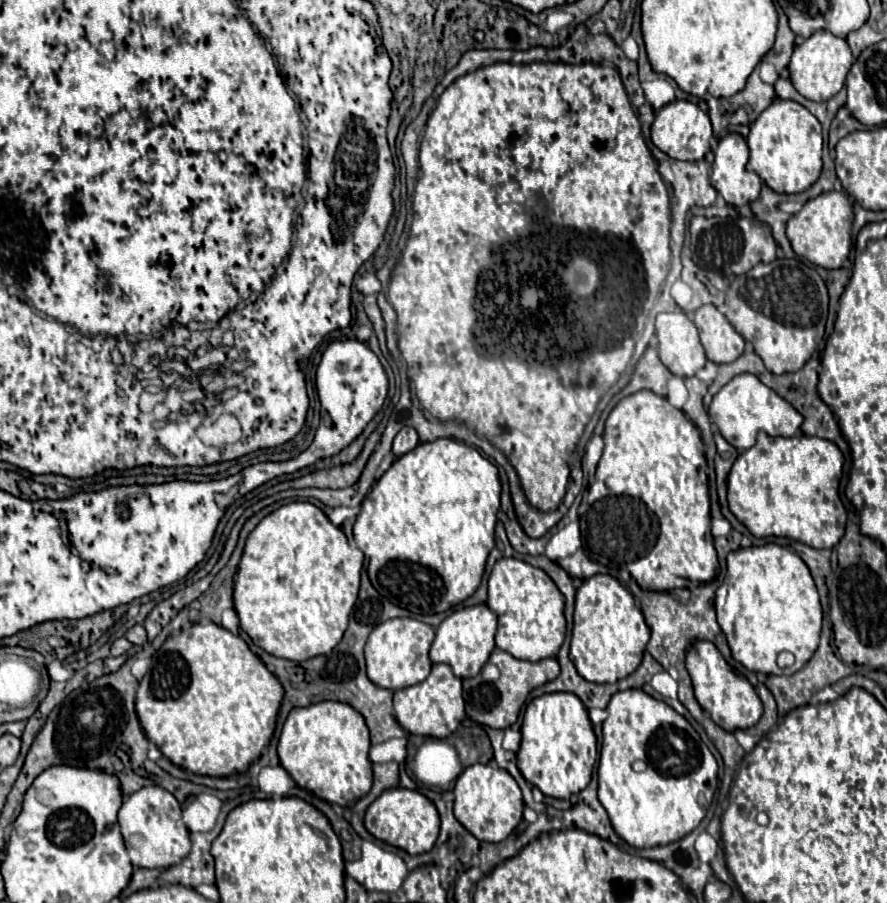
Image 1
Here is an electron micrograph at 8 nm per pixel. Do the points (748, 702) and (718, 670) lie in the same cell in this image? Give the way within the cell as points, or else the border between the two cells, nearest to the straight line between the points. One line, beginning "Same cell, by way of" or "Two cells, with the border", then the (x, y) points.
Same cell, by way of (750, 699)

